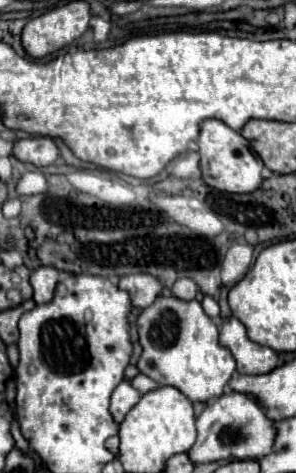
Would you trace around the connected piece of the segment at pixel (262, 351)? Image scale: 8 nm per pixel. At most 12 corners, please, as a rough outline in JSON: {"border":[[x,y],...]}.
{"border":[[223,319],[219,343],[231,351],[239,373],[277,367],[277,353],[253,343],[243,323]]}

